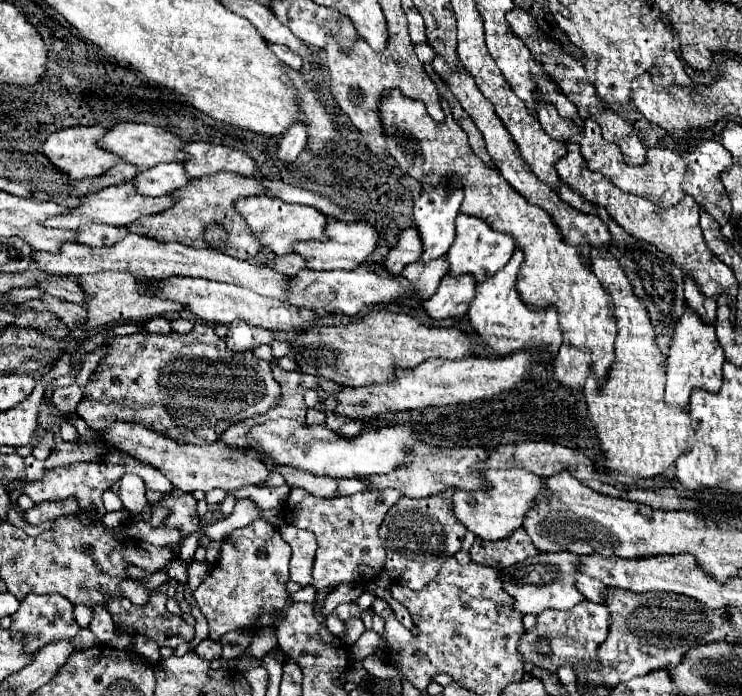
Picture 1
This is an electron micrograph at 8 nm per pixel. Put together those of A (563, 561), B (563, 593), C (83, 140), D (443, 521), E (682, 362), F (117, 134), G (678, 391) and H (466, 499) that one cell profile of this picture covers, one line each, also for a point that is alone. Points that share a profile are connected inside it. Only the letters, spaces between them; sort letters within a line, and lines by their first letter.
A B
C
D
E G
F
H

